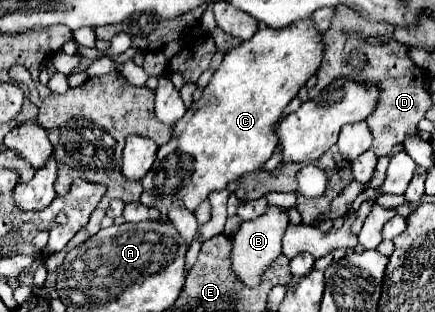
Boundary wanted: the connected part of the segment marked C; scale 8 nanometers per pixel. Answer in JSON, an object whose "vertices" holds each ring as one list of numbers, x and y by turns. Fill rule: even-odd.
{"vertices":[[311,19,295,21,283,29,261,27,251,39,243,41,239,47,225,53,219,69,213,73,209,85,205,87,201,99,187,109,187,113,175,123,169,143,159,147,155,165,141,179,143,193,139,203,157,205,159,217,155,223,169,221,169,209,175,201,183,201,183,205,195,213,201,201,209,199,209,193,225,189,231,181,237,181,245,173,257,171,265,165,265,161,275,151,275,135,271,133,271,125,283,117,289,101,299,93,299,87,307,83,307,79,317,71,323,59,323,41,317,35,317,27]]}

